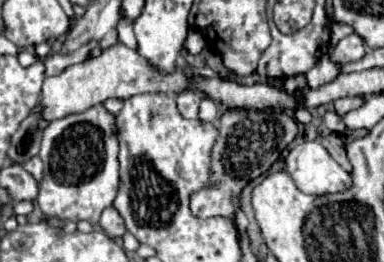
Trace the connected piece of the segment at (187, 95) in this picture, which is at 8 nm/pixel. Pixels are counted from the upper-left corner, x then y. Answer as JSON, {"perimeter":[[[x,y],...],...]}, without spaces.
{"perimeter":[[[185,90],[181,94],[177,94],[177,110],[181,112],[181,116],[191,119],[198,116],[199,105],[203,95],[191,90]]]}

